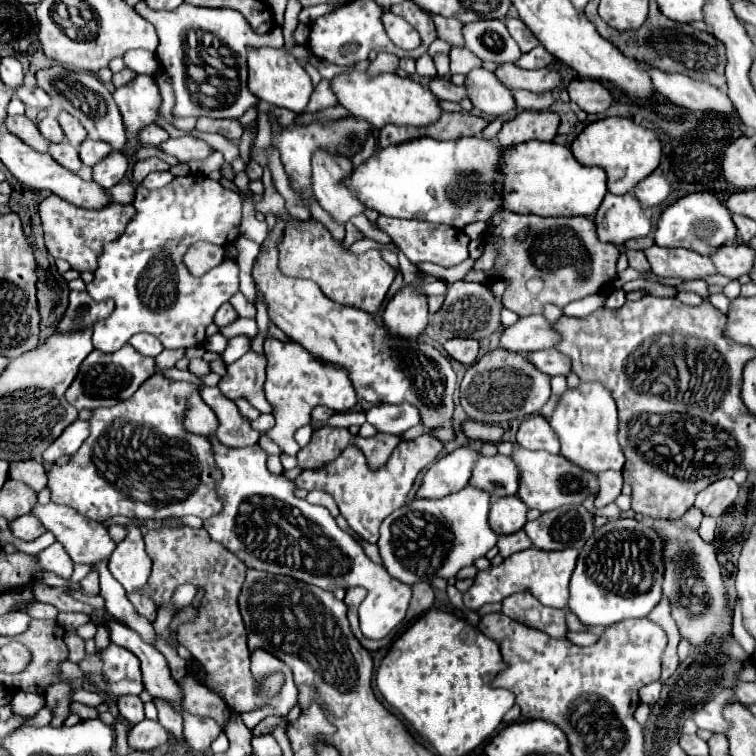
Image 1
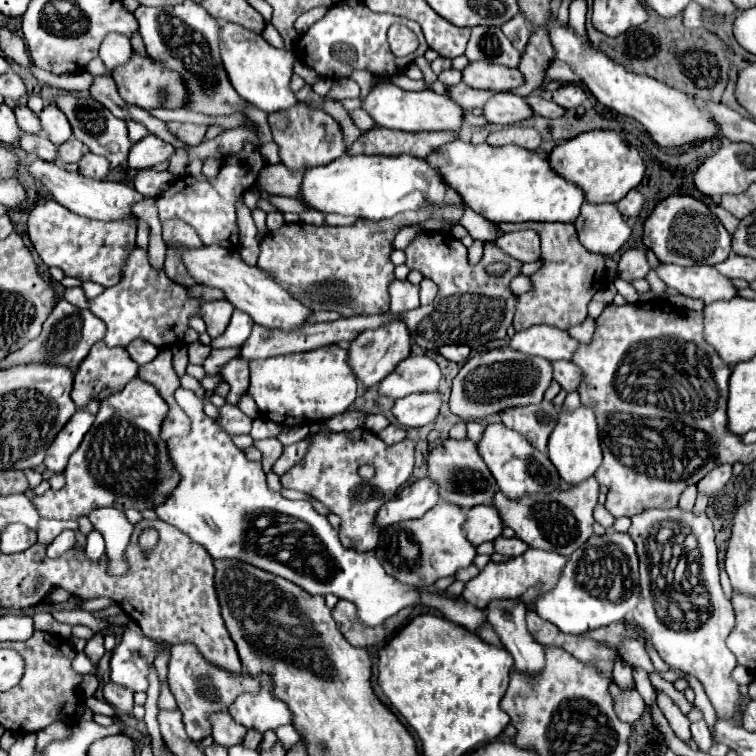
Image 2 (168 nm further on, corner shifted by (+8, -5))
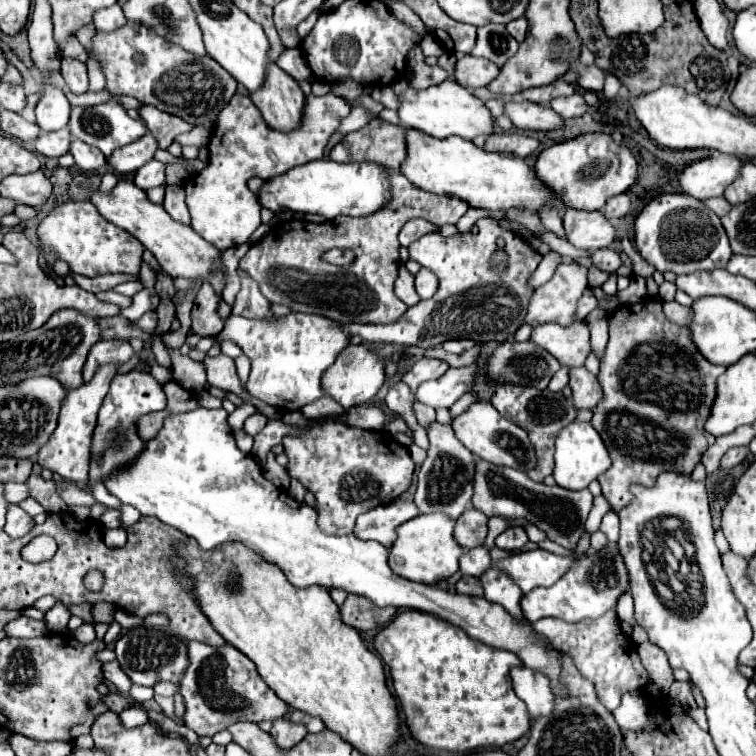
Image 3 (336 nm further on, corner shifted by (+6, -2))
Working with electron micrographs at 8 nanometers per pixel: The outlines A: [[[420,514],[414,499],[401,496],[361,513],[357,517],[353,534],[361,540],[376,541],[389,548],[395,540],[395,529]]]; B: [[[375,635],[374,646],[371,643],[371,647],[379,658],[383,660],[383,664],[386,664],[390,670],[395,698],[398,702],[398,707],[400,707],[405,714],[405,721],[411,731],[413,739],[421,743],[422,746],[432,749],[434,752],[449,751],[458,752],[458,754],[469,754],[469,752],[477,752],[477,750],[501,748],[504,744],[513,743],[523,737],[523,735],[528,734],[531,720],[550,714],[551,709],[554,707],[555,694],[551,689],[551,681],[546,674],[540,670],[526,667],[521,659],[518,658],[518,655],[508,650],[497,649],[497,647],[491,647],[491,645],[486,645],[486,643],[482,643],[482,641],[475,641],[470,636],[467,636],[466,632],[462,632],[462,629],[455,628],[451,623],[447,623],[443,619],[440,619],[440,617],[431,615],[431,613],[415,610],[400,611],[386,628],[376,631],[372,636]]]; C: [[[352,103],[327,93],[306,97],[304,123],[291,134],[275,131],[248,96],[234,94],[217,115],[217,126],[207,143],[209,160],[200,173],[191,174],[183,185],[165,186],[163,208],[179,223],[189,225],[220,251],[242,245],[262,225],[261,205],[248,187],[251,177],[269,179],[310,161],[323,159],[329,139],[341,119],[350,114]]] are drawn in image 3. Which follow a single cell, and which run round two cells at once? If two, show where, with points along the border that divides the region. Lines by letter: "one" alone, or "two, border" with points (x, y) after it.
A: one
B: two, border (522, 664), (515, 665), (509, 671), (509, 676), (513, 691), (525, 705), (531, 719)
C: two, border (182, 185), (184, 202), (190, 213), (191, 225)

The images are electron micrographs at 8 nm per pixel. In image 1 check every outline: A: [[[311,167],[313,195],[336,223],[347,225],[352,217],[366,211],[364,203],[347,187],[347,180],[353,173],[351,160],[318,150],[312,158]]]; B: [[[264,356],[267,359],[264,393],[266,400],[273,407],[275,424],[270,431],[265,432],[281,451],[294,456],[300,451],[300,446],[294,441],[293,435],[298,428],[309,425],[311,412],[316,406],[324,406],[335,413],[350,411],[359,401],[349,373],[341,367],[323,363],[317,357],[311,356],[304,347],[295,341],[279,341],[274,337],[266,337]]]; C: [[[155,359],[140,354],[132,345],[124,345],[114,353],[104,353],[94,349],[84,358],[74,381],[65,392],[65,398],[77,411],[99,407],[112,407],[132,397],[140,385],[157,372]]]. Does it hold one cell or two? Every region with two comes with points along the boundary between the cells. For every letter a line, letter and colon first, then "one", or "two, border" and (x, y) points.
A: one
B: one
C: one

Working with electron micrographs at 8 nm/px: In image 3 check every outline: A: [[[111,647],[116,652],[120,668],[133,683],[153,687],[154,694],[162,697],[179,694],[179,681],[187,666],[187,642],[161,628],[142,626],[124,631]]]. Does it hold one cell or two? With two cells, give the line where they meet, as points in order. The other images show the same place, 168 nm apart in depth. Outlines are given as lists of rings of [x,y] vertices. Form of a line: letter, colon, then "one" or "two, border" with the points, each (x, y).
A: two, border (178, 684), (170, 680), (161, 679), (152, 686)

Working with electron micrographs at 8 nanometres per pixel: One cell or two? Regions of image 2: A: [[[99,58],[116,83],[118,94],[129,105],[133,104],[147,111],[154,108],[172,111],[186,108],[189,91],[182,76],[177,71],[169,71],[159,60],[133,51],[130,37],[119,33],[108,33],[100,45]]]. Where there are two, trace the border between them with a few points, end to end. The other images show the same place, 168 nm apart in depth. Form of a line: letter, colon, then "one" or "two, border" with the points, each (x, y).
A: two, border (132, 50), (131, 56), (125, 62), (114, 67), (109, 72)

